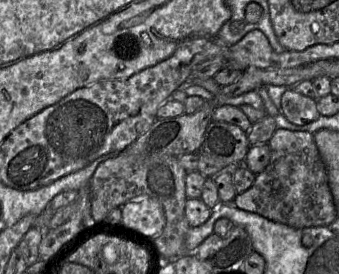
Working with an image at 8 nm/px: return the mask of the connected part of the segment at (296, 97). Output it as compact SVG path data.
M289 87L281 98L281 112L290 122L302 126L317 120L321 115L317 108L317 100Z

